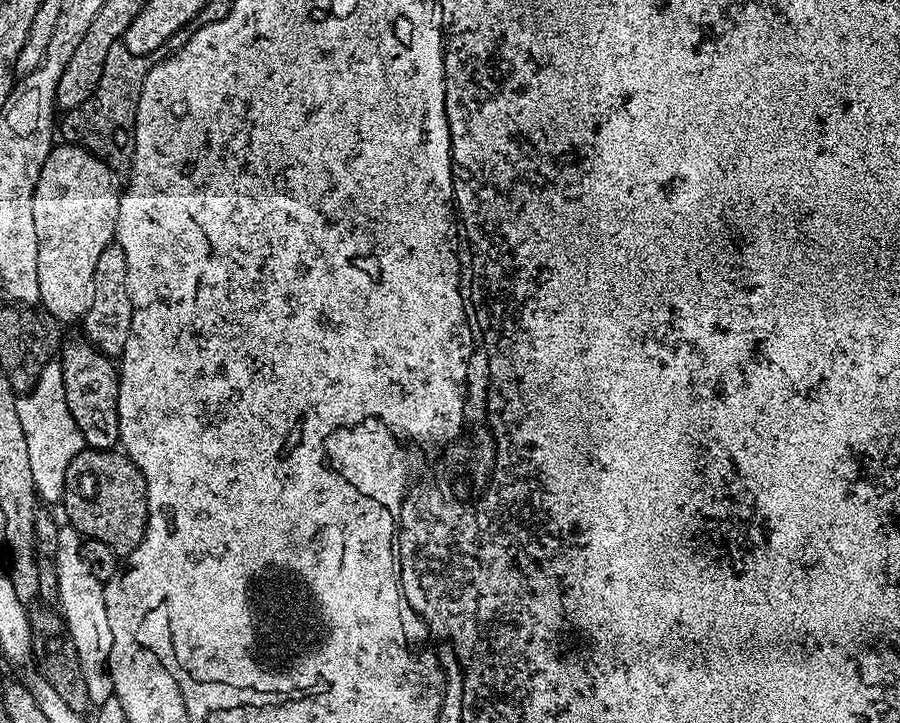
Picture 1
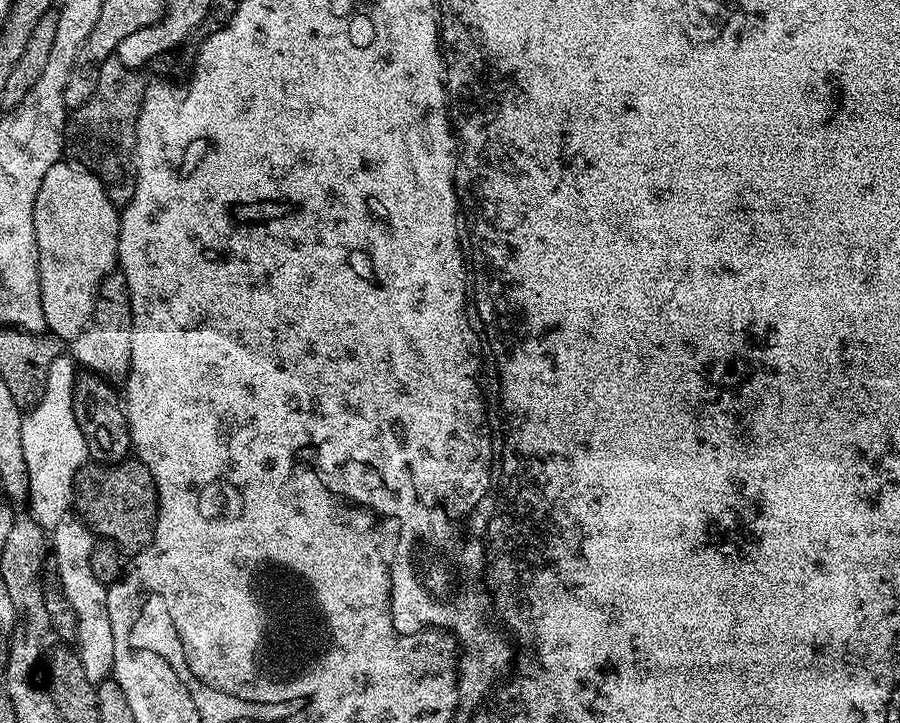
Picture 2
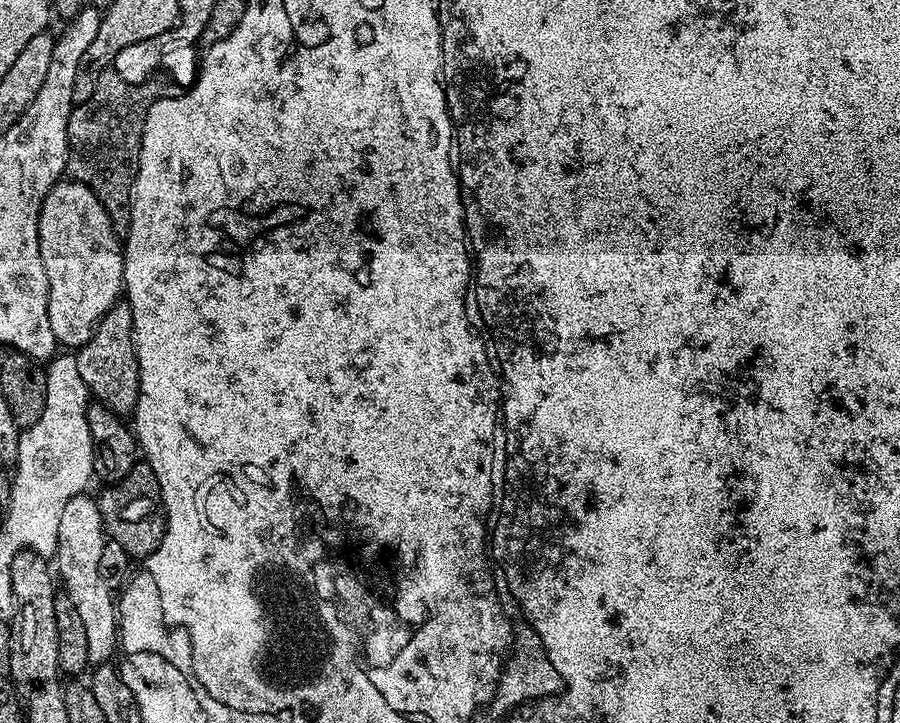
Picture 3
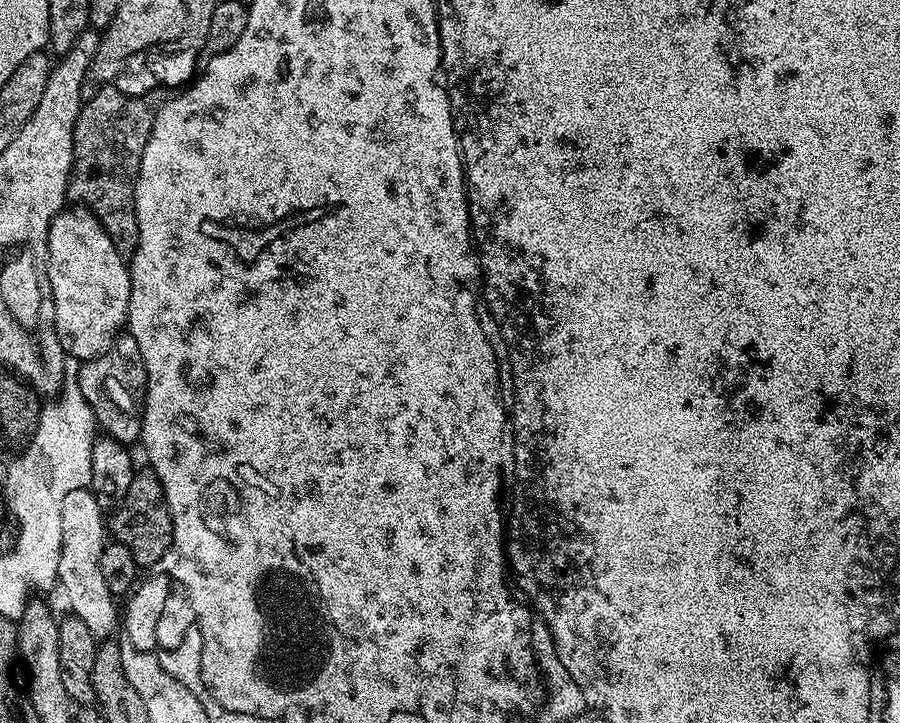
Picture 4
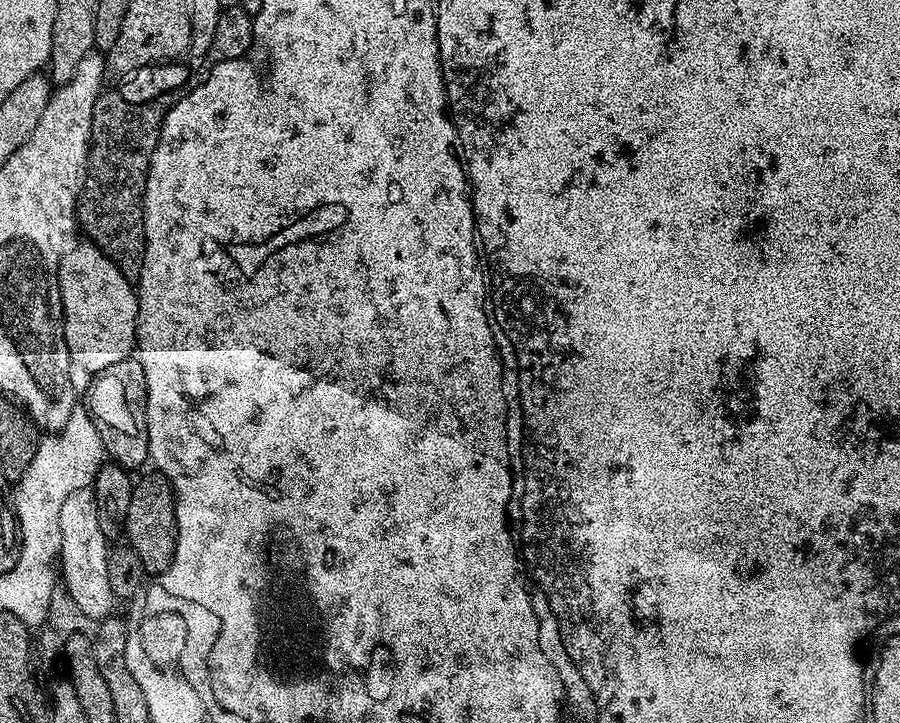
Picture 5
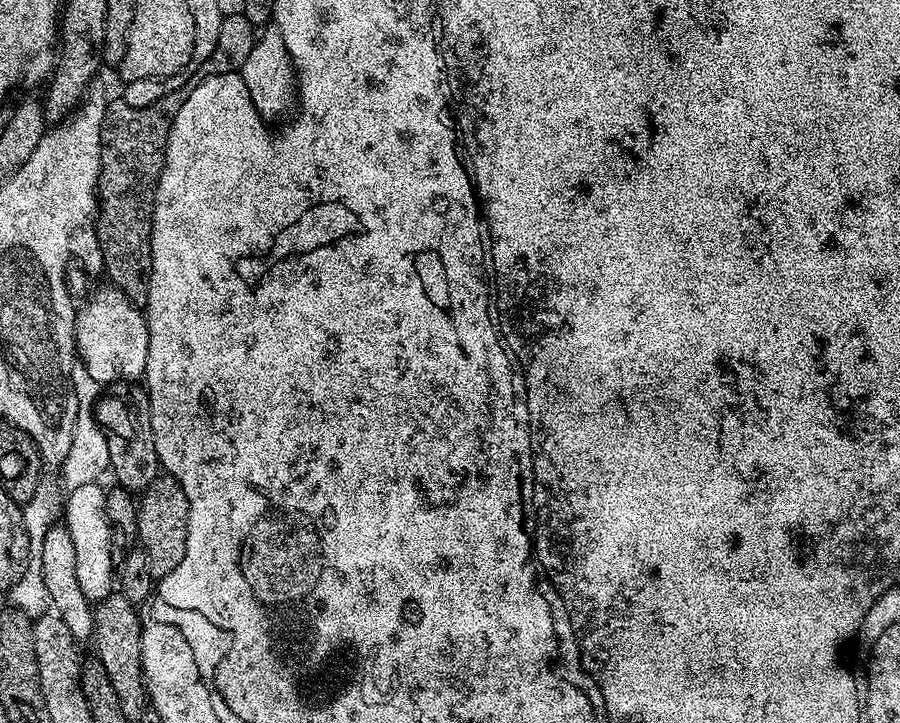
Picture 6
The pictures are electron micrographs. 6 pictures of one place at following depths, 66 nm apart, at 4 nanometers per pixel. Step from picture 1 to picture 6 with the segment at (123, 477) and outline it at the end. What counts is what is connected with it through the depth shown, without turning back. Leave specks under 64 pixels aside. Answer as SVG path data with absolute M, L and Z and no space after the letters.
M161 474L150 482L147 490L139 493L136 506L136 538L139 547L150 562L153 578L168 576L182 562L186 554L186 530L188 529L188 499L186 490L176 479Z

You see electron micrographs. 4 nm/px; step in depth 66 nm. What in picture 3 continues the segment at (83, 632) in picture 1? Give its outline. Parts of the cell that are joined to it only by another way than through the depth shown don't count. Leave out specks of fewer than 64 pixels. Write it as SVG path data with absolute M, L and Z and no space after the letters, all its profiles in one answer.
M88 494L70 498L63 509L58 527L57 548L54 564L60 567L64 579L63 591L67 592L74 610L82 617L82 627L86 630L89 665L107 664L118 652L118 604L113 589L102 582L98 575L98 557L106 539L104 524L100 521L100 508L95 499Z

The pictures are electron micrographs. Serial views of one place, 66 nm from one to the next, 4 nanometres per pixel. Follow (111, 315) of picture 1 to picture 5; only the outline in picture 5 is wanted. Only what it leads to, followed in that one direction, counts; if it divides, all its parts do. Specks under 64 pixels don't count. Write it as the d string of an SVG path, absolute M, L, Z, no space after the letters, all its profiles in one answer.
M129 358L110 366L106 370L95 373L91 377L92 385L88 393L83 393L82 404L92 415L96 429L104 443L107 459L123 468L135 470L149 463L148 423L146 422L146 406L148 391L146 390L146 370L142 370L139 358Z

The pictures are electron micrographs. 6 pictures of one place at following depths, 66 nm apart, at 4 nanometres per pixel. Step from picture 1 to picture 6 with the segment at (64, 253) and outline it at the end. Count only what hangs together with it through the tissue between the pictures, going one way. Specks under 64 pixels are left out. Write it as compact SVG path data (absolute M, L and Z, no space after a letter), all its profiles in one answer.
M105 286L88 296L88 301L76 309L76 354L79 363L84 363L88 376L96 384L116 384L119 380L137 380L146 370L148 353L148 321L145 313L122 294L122 290Z

